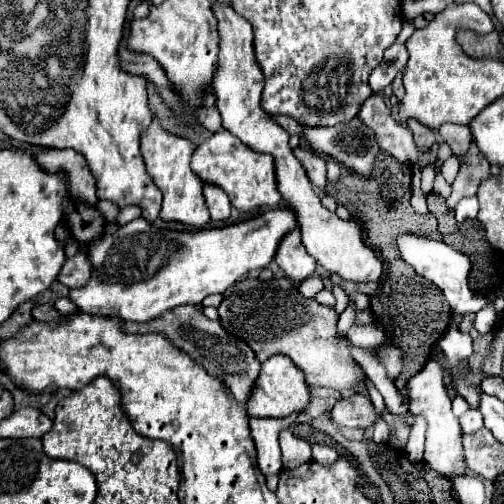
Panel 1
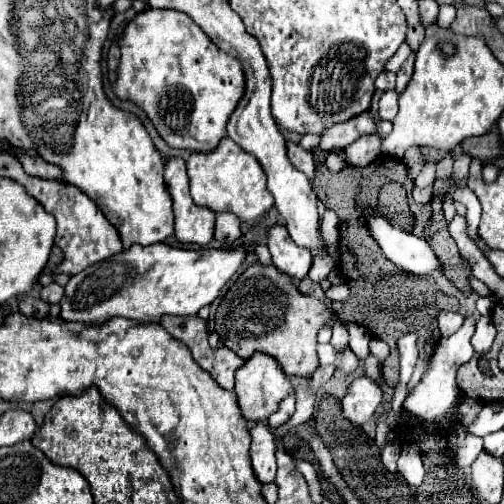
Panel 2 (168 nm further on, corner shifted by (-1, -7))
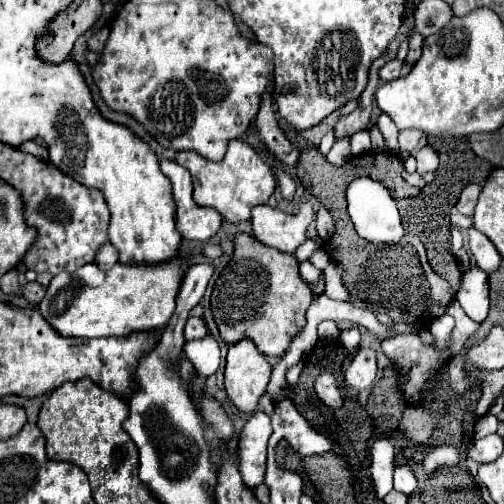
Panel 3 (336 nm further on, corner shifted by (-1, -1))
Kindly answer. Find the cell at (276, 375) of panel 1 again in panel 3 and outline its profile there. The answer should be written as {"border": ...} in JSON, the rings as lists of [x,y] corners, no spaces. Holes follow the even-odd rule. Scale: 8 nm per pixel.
{"border":[[[251,339],[229,347],[225,367],[225,391],[243,413],[253,413],[271,379],[271,365]]]}

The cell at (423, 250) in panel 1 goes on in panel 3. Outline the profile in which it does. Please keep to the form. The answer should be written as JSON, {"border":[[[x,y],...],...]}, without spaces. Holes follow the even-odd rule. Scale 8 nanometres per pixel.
{"border":[[[359,177],[347,187],[347,211],[349,217],[355,225],[355,231],[359,237],[371,241],[371,243],[381,243],[381,245],[395,245],[405,237],[405,229],[401,225],[401,217],[397,211],[397,203],[391,197],[389,189],[385,189],[381,183],[369,179],[369,177]]]}

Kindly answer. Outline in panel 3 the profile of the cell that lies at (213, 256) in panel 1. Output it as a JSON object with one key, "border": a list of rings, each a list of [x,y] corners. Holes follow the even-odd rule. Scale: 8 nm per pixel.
{"border":[[[177,255],[155,265],[115,263],[109,271],[97,263],[87,263],[73,273],[69,287],[67,273],[55,275],[39,309],[45,321],[65,337],[121,337],[133,331],[159,329],[175,313],[175,301],[191,259],[193,255]]]}

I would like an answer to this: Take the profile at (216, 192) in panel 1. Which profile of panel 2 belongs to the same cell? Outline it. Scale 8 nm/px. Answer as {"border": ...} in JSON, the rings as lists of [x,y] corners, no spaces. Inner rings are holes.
{"border":[[[217,213],[217,223],[215,223],[215,239],[233,243],[241,237],[241,227],[239,219],[231,213]]]}

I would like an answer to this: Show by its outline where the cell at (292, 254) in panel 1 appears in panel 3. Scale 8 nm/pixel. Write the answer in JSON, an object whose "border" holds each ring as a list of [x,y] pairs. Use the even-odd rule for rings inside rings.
{"border":[[[305,203],[297,215],[285,215],[269,205],[257,205],[251,215],[255,237],[263,245],[289,255],[293,255],[297,247],[305,243],[307,225],[313,221],[313,209],[309,203]]]}

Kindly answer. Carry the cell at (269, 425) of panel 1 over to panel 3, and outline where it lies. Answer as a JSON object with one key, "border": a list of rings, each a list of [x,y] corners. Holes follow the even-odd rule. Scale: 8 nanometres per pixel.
{"border":[[[257,411],[239,433],[241,477],[247,487],[257,487],[265,479],[267,469],[267,439],[271,435],[271,419],[267,413]]]}

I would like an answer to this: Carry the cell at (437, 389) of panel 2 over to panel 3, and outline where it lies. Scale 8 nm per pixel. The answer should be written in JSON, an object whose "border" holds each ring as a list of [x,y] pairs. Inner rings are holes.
{"border":[[[471,267],[463,273],[463,285],[457,291],[455,299],[461,303],[465,313],[481,323],[489,311],[489,279],[479,267]]]}

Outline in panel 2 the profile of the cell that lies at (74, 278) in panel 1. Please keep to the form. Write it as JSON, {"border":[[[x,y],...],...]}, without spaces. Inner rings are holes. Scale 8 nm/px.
{"border":[[[51,283],[51,285],[47,285],[47,287],[43,287],[41,289],[41,299],[45,301],[45,303],[59,303],[59,299],[63,297],[63,287],[61,285],[57,285],[57,283]]]}

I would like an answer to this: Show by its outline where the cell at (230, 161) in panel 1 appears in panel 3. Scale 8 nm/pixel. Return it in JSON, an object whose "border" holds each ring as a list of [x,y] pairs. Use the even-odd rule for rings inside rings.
{"border":[[[231,139],[221,161],[209,161],[195,151],[177,153],[175,161],[191,171],[195,203],[217,209],[229,223],[249,221],[253,207],[267,203],[277,185],[267,161],[245,139]]]}

